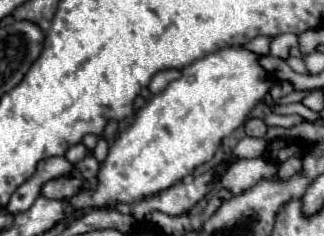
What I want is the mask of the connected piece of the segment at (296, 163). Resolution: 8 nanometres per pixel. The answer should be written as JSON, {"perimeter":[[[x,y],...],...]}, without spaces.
{"perimeter":[[[292,156],[292,158],[288,158],[288,160],[284,160],[282,164],[280,164],[280,170],[278,170],[278,178],[290,178],[292,174],[296,174],[298,170],[302,168],[302,158],[298,158],[298,156]]]}

